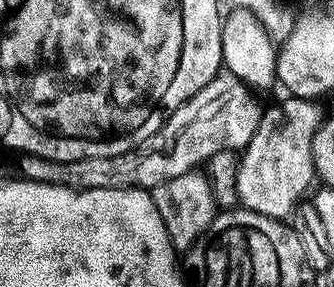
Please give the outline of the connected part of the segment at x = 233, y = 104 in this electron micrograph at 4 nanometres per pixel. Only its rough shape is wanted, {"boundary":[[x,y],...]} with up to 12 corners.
{"boundary":[[218,73],[136,151],[20,174],[77,191],[158,187],[247,146],[250,85]]}

